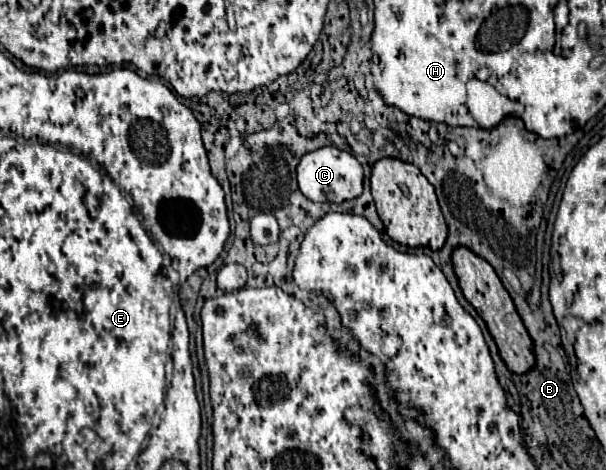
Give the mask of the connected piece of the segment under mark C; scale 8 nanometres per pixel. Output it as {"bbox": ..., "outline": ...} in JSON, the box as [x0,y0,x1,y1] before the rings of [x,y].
{"bbox":[298,145,364,204],"outline":[[[332,145],[316,149],[312,153],[306,153],[298,163],[298,187],[300,191],[310,199],[318,203],[340,204],[342,201],[354,199],[362,193],[364,187],[364,173],[358,159],[346,151],[340,151]]]}

